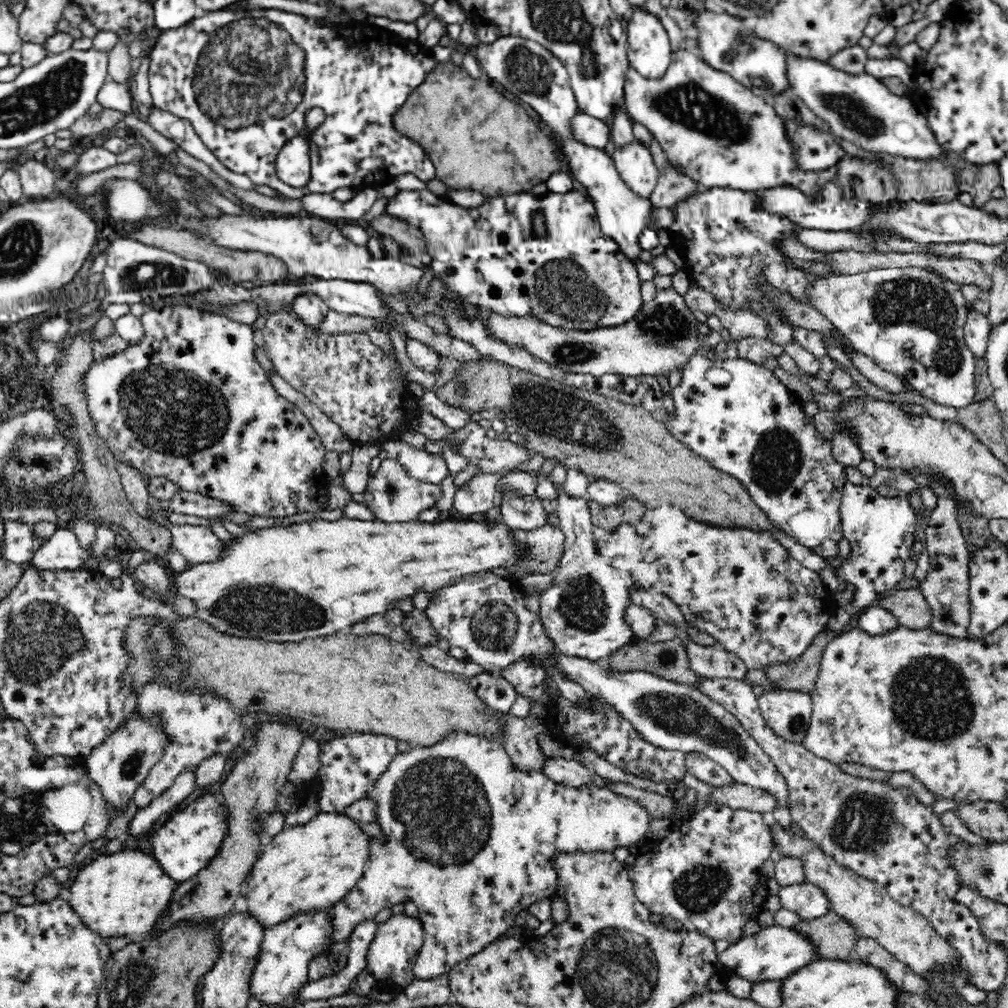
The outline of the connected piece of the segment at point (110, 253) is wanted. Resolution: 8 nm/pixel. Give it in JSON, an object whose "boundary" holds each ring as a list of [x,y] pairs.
{"boundary":[[[131,236],[116,238],[104,250],[103,282],[100,296],[102,309],[110,304],[136,304],[154,294],[170,294],[177,290],[196,290],[214,282],[216,270],[196,260],[188,260],[171,250],[148,245]]]}

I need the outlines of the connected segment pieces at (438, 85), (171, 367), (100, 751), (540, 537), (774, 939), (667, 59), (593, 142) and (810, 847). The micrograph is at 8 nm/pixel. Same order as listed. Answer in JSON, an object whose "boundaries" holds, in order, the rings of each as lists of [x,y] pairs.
{"boundaries":[[[[451,59],[436,62],[426,72],[422,84],[414,89],[405,106],[398,112],[396,129],[422,147],[435,167],[435,177],[444,182],[449,190],[476,191],[486,201],[506,195],[530,193],[536,184],[546,183],[554,174],[560,174],[564,162],[558,143],[552,142],[552,138],[536,120],[532,120],[524,106],[506,100],[492,86],[490,79],[472,78],[463,65]]],[[[170,309],[162,312],[146,311],[140,318],[144,336],[140,347],[132,345],[128,350],[101,361],[92,361],[81,379],[82,393],[90,421],[102,439],[106,449],[119,465],[126,465],[138,471],[142,478],[166,478],[180,491],[200,493],[210,499],[222,502],[228,512],[260,516],[260,518],[286,518],[300,514],[318,514],[328,510],[328,482],[323,468],[325,446],[318,433],[312,428],[308,417],[290,400],[282,396],[273,384],[273,375],[268,373],[254,357],[254,327],[224,316],[212,316],[194,309]]],[[[129,720],[125,725],[110,735],[100,746],[94,748],[88,756],[81,758],[86,775],[98,785],[102,799],[106,803],[106,819],[108,824],[118,818],[122,811],[133,800],[135,792],[142,786],[144,779],[149,776],[151,768],[162,756],[164,737],[150,724],[141,720]]],[[[546,525],[533,531],[508,529],[508,539],[514,547],[512,551],[518,572],[542,576],[556,572],[564,542],[559,528]]],[[[774,924],[730,943],[724,952],[718,954],[715,970],[723,980],[734,976],[753,983],[766,982],[766,980],[782,980],[790,976],[794,970],[814,960],[816,960],[814,949],[804,937],[800,937],[788,927]]],[[[634,5],[626,19],[626,50],[632,68],[642,76],[662,76],[672,61],[672,44],[658,15]]],[[[575,113],[568,120],[569,134],[577,143],[586,147],[607,150],[609,147],[609,129],[607,124],[582,113]]],[[[778,820],[766,825],[780,855],[798,861],[804,871],[804,882],[818,887],[828,900],[828,910],[848,921],[859,934],[876,939],[917,975],[926,974],[930,968],[952,960],[955,948],[940,936],[922,913],[894,900],[875,880],[860,876],[853,868],[842,866],[832,855],[826,855],[824,848],[797,825],[784,828]]]]}

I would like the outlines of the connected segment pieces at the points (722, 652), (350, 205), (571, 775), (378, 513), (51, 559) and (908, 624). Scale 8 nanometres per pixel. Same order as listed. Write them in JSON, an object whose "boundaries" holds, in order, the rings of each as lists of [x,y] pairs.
{"boundaries":[[[[688,636],[680,638],[680,642],[685,648],[686,658],[691,669],[699,676],[709,676],[716,678],[744,678],[747,664],[732,652],[720,647],[704,647],[696,644]]],[[[375,189],[359,190],[352,198],[345,201],[336,199],[332,193],[312,193],[300,199],[300,214],[303,216],[336,220],[345,220],[355,223],[359,218],[372,208],[372,204],[379,197]]],[[[544,755],[540,772],[554,782],[574,786],[590,783],[594,775],[578,761],[554,755]]],[[[390,458],[381,462],[380,470],[372,480],[368,479],[365,490],[357,498],[373,512],[378,521],[387,523],[415,521],[422,510],[432,507],[442,496],[438,484],[414,478],[399,460]]],[[[68,527],[57,528],[55,533],[34,552],[26,568],[35,572],[54,572],[78,569],[89,559],[88,553],[80,547],[76,535]]],[[[918,589],[900,590],[889,596],[881,596],[874,604],[894,616],[898,627],[910,630],[925,629],[930,626],[931,611]]]]}

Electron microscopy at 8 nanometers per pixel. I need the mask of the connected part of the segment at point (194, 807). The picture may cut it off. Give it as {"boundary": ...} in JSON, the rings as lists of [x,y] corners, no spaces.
{"boundary":[[[204,792],[184,810],[176,812],[153,834],[151,838],[154,848],[153,856],[158,866],[168,877],[175,880],[176,884],[184,882],[186,878],[194,876],[212,861],[218,853],[224,830],[226,830],[226,823],[224,823],[221,802],[216,795]]]}

